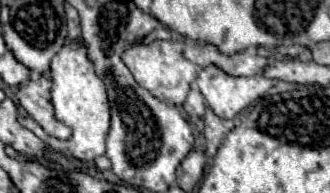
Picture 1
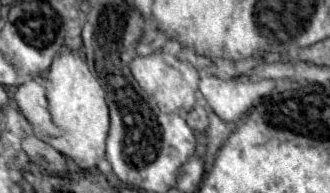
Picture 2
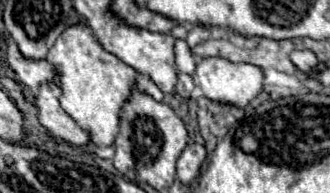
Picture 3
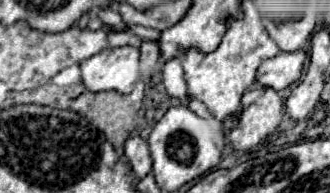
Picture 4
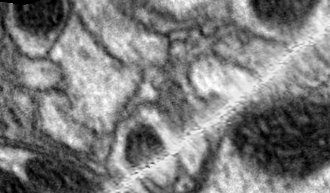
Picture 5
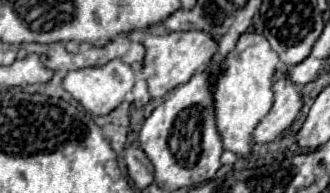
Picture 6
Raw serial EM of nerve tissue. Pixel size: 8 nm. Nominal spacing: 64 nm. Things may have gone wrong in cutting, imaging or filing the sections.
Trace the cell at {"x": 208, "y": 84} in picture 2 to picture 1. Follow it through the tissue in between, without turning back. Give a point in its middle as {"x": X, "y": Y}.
{"x": 228, "y": 96}

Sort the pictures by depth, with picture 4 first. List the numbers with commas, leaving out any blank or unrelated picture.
4, 5, 3, 6, 1, 2

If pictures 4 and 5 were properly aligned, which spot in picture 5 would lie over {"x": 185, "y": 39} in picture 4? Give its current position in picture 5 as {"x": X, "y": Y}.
{"x": 140, "y": 42}

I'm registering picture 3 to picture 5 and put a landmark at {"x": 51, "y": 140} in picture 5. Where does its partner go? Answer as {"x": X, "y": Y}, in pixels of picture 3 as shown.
{"x": 56, "y": 136}

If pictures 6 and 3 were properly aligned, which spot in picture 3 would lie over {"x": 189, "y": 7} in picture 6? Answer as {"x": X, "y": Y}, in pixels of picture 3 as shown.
{"x": 139, "y": 10}

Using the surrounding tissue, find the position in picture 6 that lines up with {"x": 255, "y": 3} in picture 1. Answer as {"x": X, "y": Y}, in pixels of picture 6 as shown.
{"x": 74, "y": 3}

